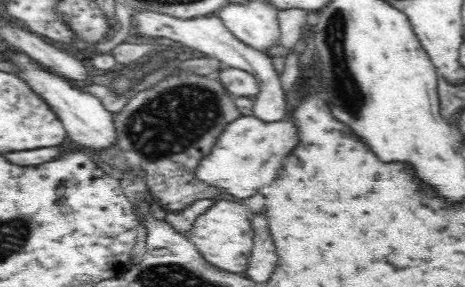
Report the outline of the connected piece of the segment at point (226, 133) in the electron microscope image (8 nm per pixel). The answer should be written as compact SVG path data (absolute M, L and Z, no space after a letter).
M241 115L223 130L215 149L199 163L196 175L205 184L224 189L227 198L245 199L279 177L283 159L297 147L297 143L299 129L291 119L263 121L254 115Z

